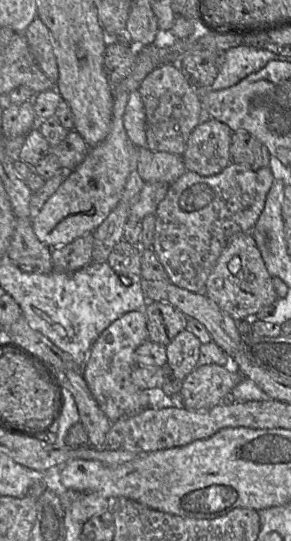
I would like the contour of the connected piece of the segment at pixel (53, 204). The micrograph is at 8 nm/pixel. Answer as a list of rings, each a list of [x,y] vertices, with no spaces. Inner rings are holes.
[[[116,87],[114,91],[114,103],[113,103],[113,115],[112,115],[112,122],[111,122],[111,127],[109,130],[109,133],[107,137],[98,145],[92,147],[89,149],[87,156],[85,159],[72,171],[67,172],[67,175],[64,179],[64,181],[60,184],[58,189],[52,194],[52,196],[44,203],[43,207],[40,209],[38,213],[33,214],[31,218],[32,222],[32,228],[33,231],[36,235],[36,237],[45,245],[47,245],[50,248],[58,247],[61,245],[66,245],[71,242],[73,242],[75,239],[82,237],[83,235],[92,233],[111,213],[111,211],[116,207],[118,204],[124,187],[126,185],[126,182],[128,180],[128,177],[132,171],[137,171],[141,178],[145,182],[165,182],[167,184],[172,184],[175,182],[185,171],[186,167],[184,165],[182,155],[170,153],[170,152],[157,152],[157,151],[152,151],[148,147],[143,147],[143,146],[137,146],[135,145],[127,136],[126,130],[124,128],[123,124],[123,115],[125,112],[125,108],[128,102],[128,97],[129,97],[129,92],[126,90],[120,90],[120,88]]]

